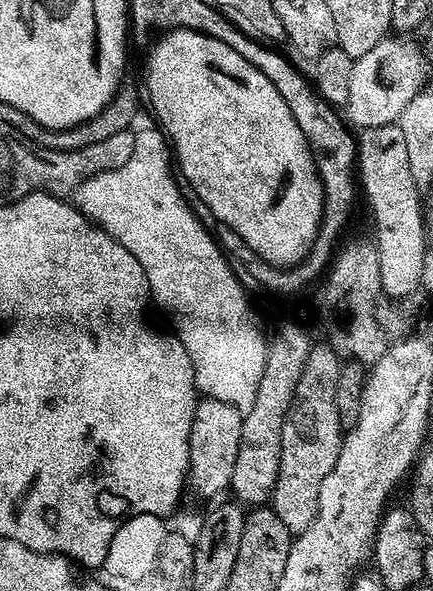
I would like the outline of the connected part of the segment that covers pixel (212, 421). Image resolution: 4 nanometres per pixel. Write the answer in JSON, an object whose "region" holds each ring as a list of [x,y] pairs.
{"region":[[[204,395],[195,406],[193,414],[193,426],[189,430],[189,467],[187,467],[187,479],[189,488],[199,496],[215,496],[218,492],[226,493],[231,487],[233,478],[233,466],[237,463],[237,450],[241,446],[241,426],[243,425],[243,413],[239,412],[229,402],[221,402],[218,396]]]}

